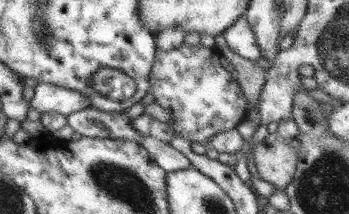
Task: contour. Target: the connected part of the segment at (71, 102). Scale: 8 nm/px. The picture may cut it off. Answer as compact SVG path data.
M36 83L28 100L30 109L42 114L55 111L70 115L89 107L88 98L83 93L48 83Z

